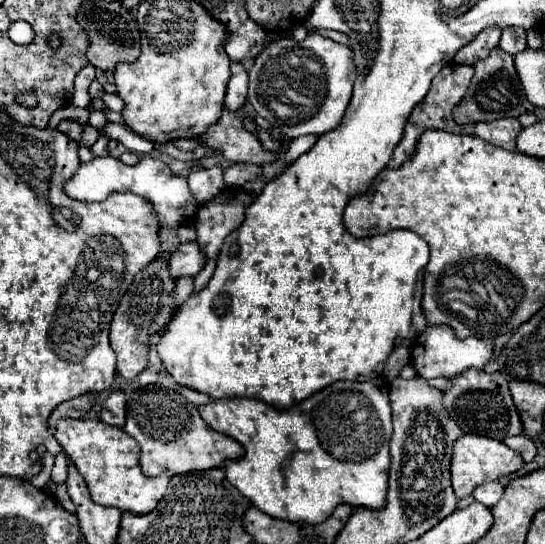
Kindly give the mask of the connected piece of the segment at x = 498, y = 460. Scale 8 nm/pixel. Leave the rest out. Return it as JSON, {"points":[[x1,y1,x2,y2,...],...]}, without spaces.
{"points":[[464,434,454,444,454,456,452,456,452,466,450,466,452,468,450,470,452,472,452,488,458,498,464,498,464,496,472,494,472,490,478,484,508,476,508,474,520,470,522,466,524,466,522,456,518,452,514,452,512,448,506,448,506,444,502,444,494,438,478,436,478,434]]}

